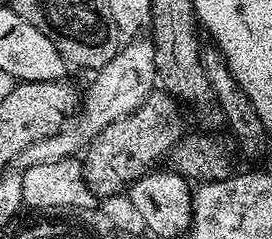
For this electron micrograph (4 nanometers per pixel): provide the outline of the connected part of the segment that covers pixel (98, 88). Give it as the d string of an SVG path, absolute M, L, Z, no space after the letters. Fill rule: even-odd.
M136 38L125 43L116 56L106 62L106 66L99 68L95 73L96 81L89 86L88 93L83 93L82 103L71 123L50 138L34 142L34 146L30 146L20 155L19 163L24 166L38 166L42 162L58 162L75 157L76 151L80 148L80 152L104 127L138 110L158 84L156 50L149 41L147 44L144 40L146 39Z

